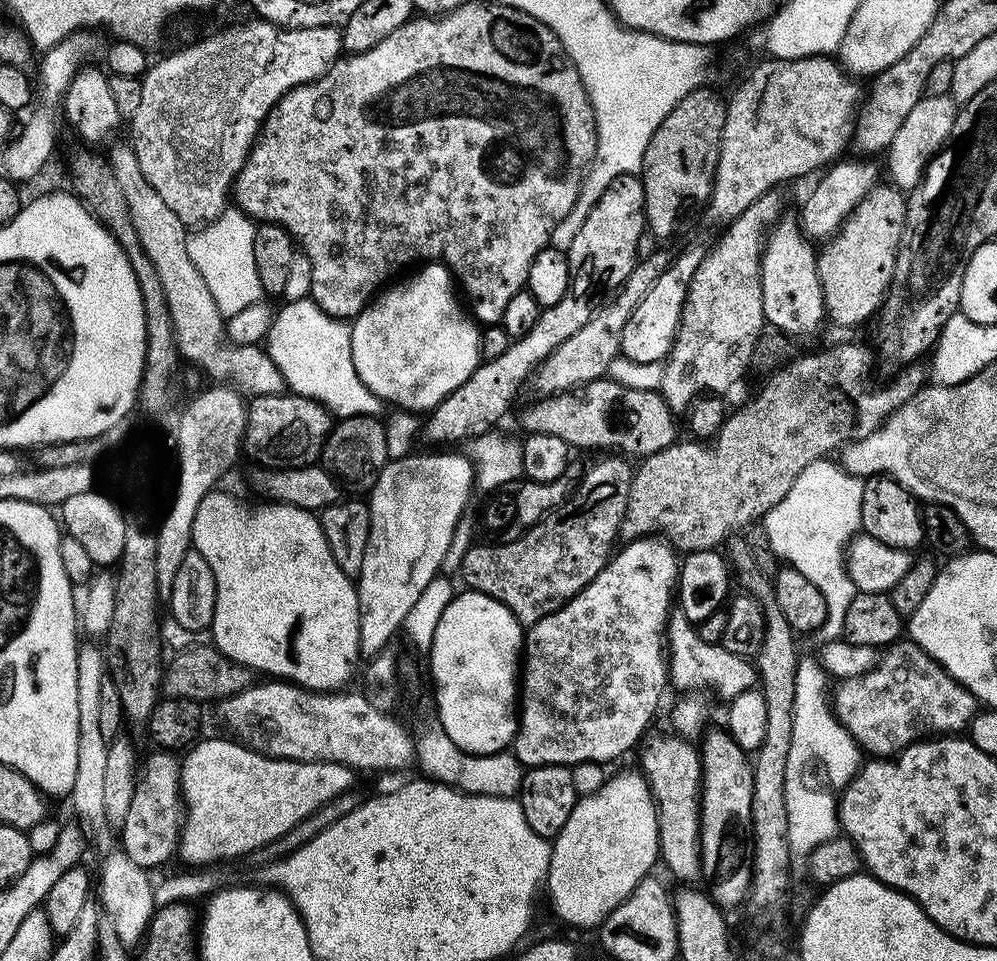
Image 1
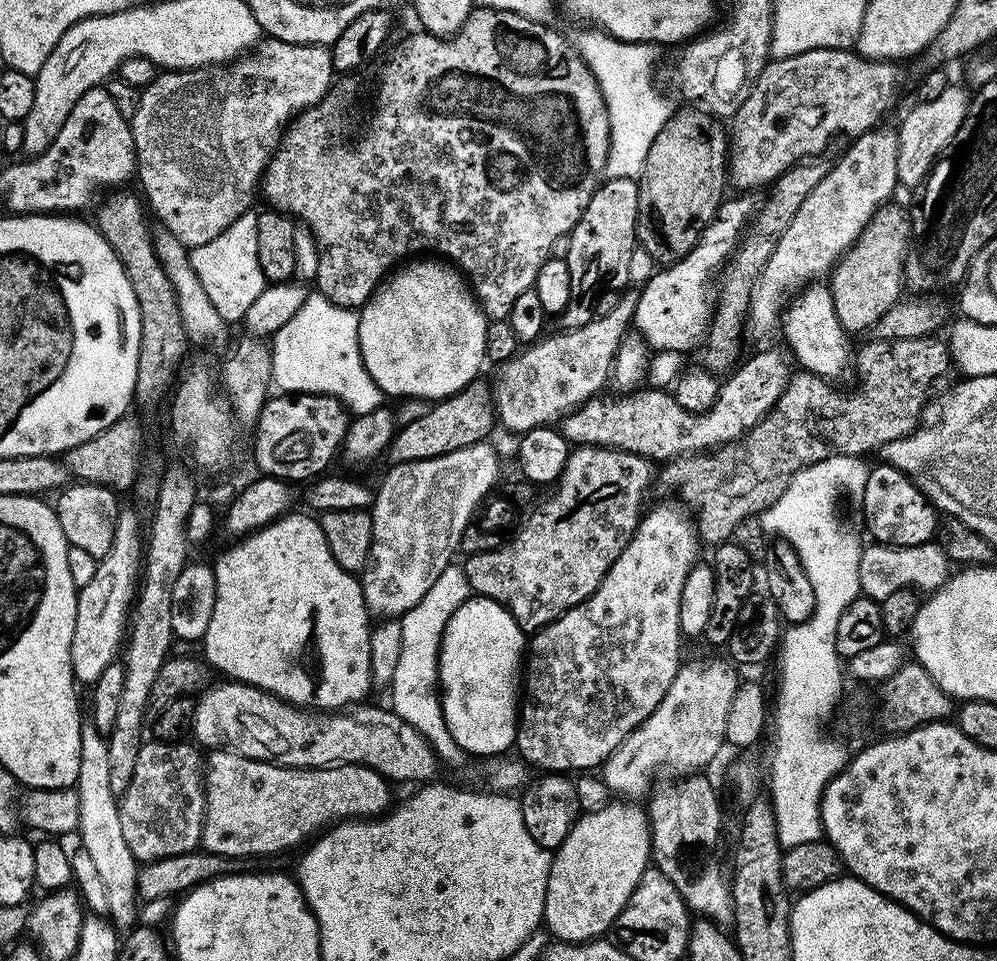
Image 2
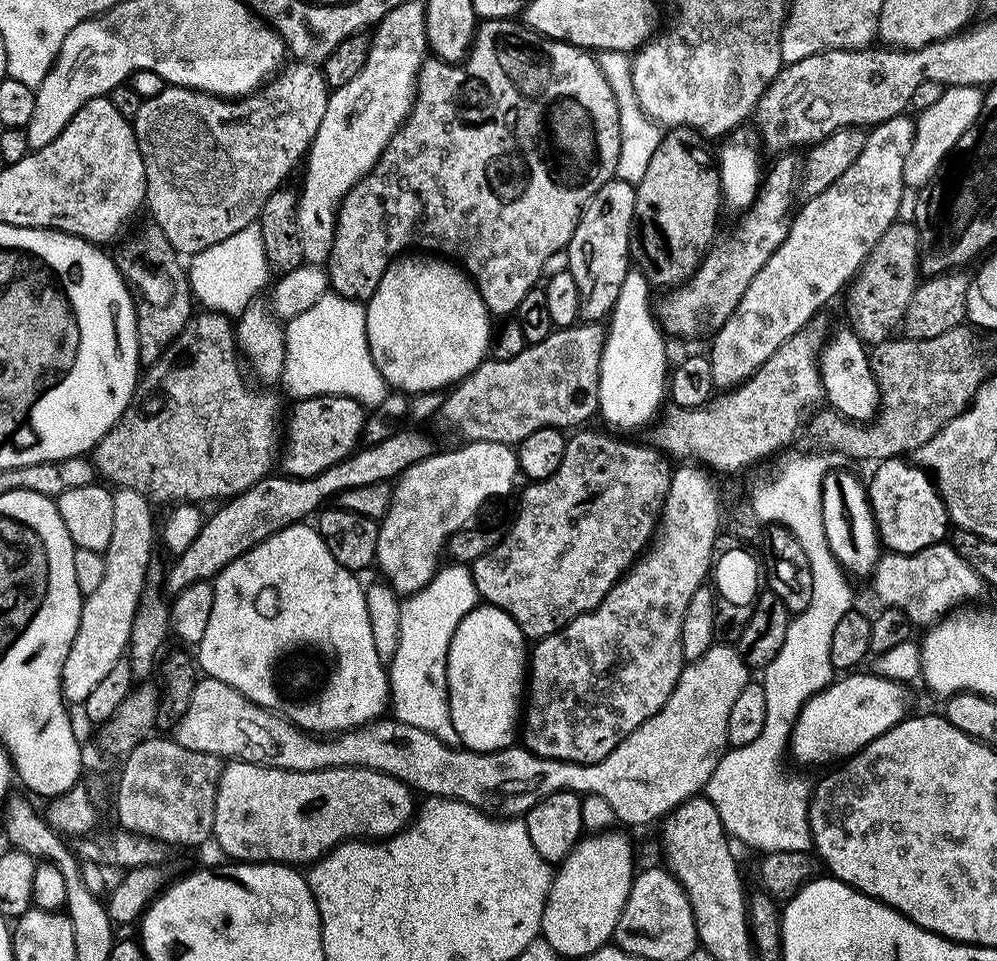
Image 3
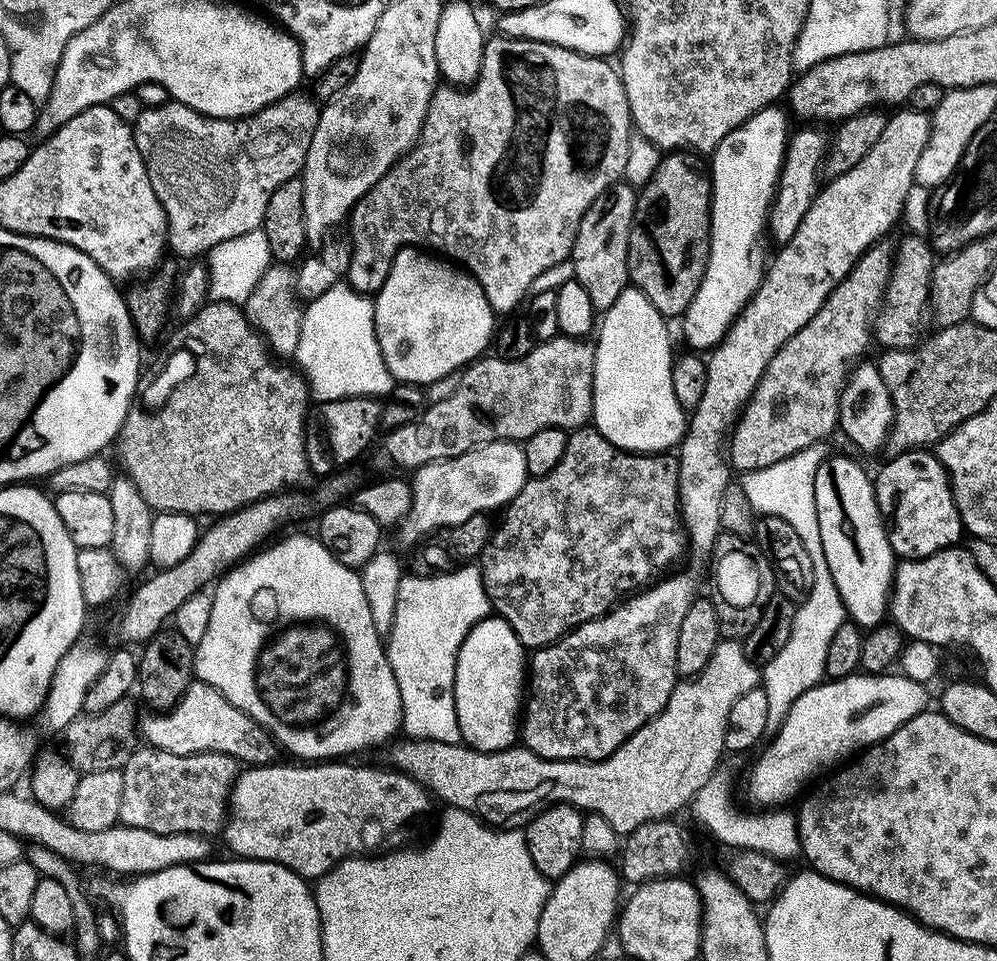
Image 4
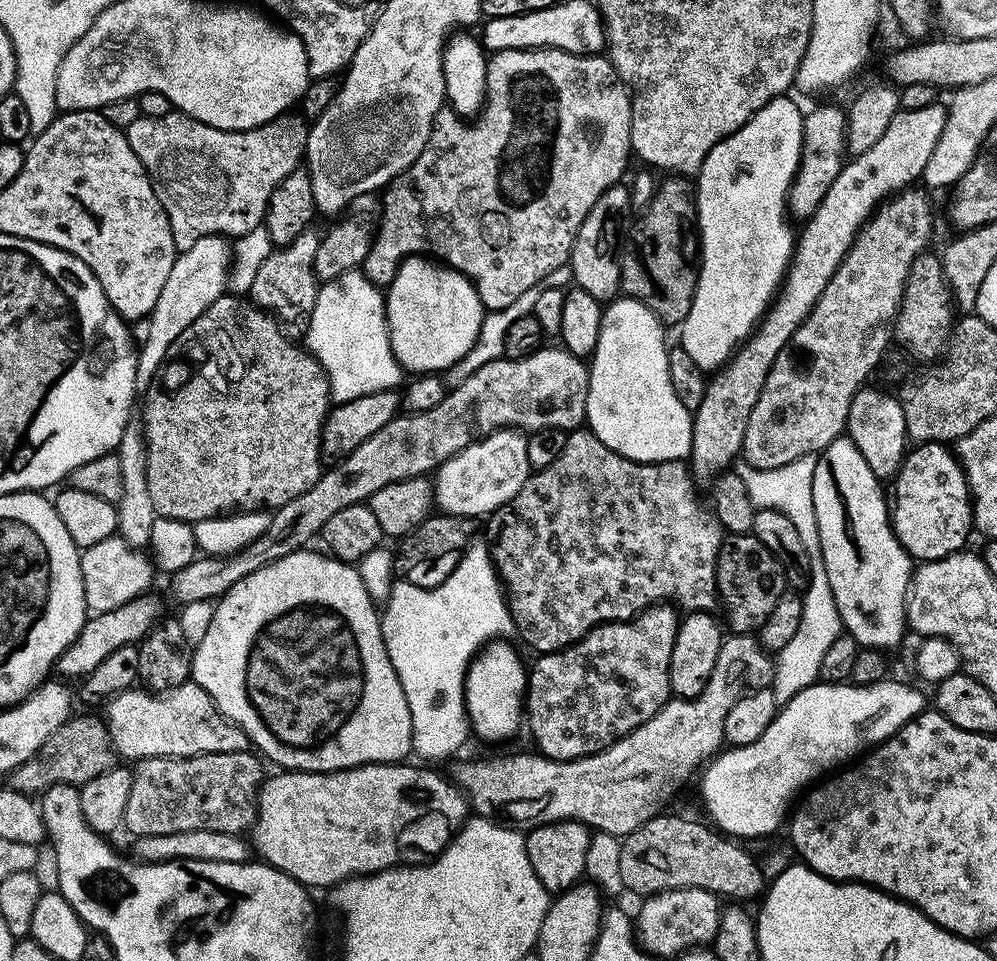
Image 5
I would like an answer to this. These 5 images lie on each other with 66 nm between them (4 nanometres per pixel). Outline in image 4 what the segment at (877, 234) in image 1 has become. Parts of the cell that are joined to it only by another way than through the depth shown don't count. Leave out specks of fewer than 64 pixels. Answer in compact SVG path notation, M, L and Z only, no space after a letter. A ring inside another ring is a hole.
M923 235L920 236L908 236L894 248L892 273L884 291L884 299L880 301L874 317L874 340L884 350L915 348L925 335L924 320L926 324L930 312L928 291L932 281L934 249Z

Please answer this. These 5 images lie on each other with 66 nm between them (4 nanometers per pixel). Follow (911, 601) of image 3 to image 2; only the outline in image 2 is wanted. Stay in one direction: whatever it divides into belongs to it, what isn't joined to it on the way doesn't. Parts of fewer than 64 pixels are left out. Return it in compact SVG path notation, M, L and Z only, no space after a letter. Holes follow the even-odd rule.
M934 541L912 547L890 547L873 543L861 549L859 558L859 586L863 595L877 603L894 594L896 590L913 588L931 594L943 586L952 575L952 563L940 545Z

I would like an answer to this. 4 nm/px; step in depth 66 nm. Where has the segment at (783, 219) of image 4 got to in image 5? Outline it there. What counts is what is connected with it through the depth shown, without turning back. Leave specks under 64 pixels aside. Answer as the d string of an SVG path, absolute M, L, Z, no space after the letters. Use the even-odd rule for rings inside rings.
M820 104L817 108L804 112L804 129L802 130L802 150L800 151L800 169L792 179L792 189L788 191L788 211L797 221L809 220L822 206L822 198L834 180L844 169L847 146L847 115L845 109L836 104Z

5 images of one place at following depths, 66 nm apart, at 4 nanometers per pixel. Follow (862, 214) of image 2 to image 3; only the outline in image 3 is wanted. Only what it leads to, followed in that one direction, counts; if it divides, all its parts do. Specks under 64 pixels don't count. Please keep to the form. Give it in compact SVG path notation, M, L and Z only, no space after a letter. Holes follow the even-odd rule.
M911 115L886 118L886 122L875 125L867 133L865 146L855 159L854 164L836 182L822 194L803 201L798 211L792 216L792 225L788 228L786 238L774 254L754 274L750 286L746 286L746 294L738 302L738 306L730 314L730 318L720 328L715 329L712 340L712 352L707 353L712 371L712 386L716 390L727 390L748 380L790 338L817 319L816 311L824 308L836 295L847 289L857 272L864 264L865 258L874 250L878 238L886 234L891 224L897 223L900 203L904 200L906 185L904 167L906 154L910 154L910 146L914 142L916 122Z

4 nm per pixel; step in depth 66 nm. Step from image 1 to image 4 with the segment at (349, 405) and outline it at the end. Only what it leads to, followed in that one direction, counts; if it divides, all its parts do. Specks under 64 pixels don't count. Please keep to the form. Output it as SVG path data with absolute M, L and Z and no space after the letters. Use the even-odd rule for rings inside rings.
M347 282L334 284L320 297L307 301L294 360L317 401L351 396L384 398L392 391L394 381L378 346L372 305L365 293L356 292Z

